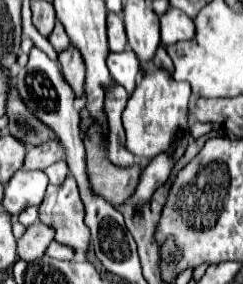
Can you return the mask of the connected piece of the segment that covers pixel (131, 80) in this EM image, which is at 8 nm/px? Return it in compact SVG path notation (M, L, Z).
M131 49L123 51L123 53L109 53L107 65L109 65L111 77L115 79L115 83L125 87L127 93L133 93L133 89L137 85L139 65L137 65L137 57L131 53Z

